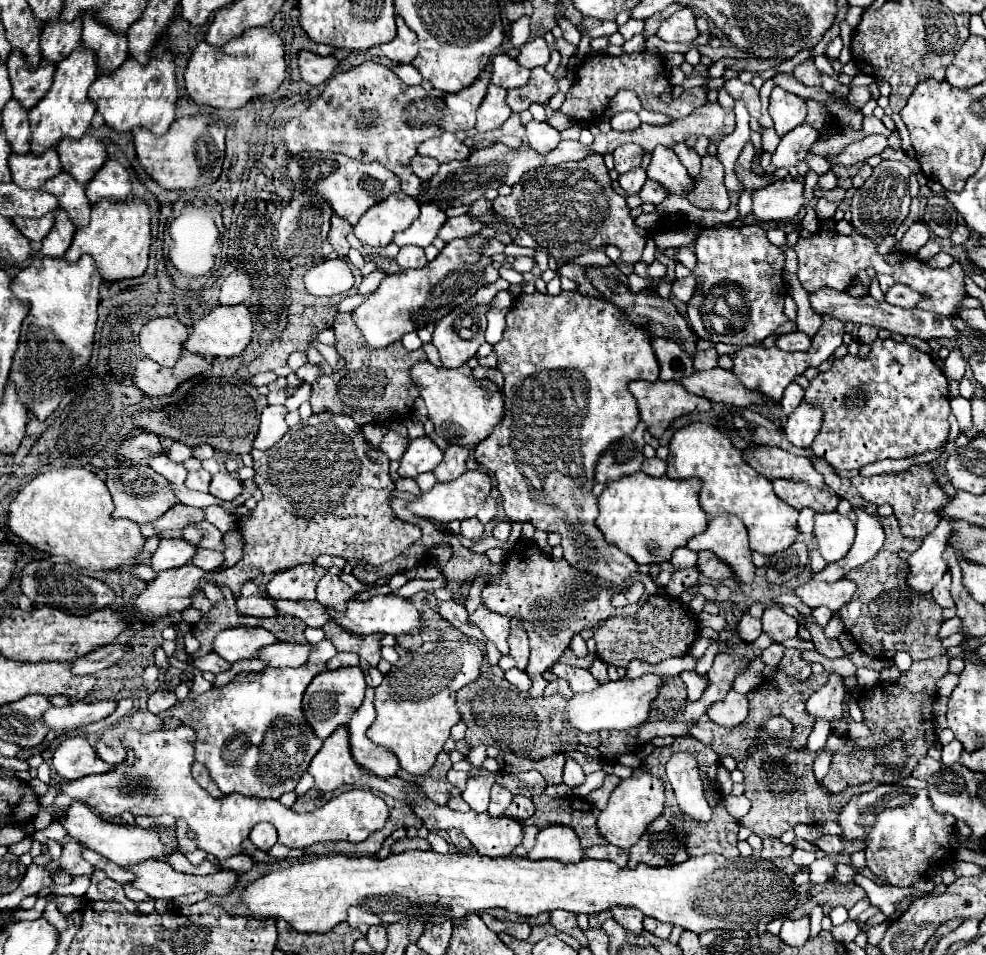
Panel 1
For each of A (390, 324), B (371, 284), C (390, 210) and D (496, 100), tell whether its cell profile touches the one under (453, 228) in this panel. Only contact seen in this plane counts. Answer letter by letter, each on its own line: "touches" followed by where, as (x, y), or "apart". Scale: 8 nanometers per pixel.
A: touches (462, 237)
B: apart
C: apart
D: apart

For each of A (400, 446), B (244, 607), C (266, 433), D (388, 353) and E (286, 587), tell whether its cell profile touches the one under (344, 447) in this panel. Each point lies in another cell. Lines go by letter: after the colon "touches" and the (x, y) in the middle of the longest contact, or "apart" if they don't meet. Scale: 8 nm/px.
A: touches (385, 454)
B: touches (240, 589)
C: touches (274, 444)
D: touches (340, 412)
E: touches (293, 567)

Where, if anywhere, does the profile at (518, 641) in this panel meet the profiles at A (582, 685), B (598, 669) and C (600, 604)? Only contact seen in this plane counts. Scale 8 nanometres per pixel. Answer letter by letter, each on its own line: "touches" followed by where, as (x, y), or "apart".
A: apart
B: apart
C: touches (527, 638)

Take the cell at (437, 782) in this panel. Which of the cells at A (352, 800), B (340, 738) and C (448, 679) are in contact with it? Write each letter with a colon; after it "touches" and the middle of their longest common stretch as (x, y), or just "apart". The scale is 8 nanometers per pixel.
A: apart
B: touches (402, 779)
C: touches (423, 773)

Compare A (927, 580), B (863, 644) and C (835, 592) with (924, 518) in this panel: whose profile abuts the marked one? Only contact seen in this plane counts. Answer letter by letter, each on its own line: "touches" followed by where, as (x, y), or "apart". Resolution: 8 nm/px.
A: touches (932, 530)
B: touches (900, 530)
C: apart

